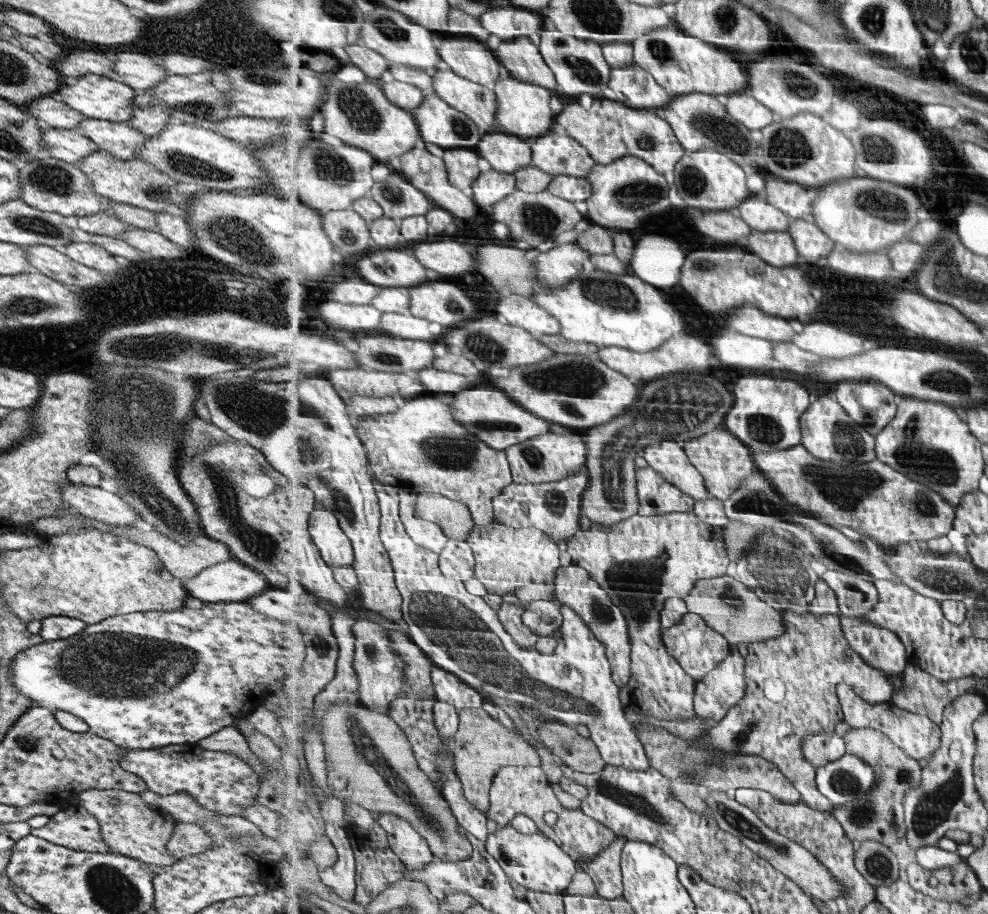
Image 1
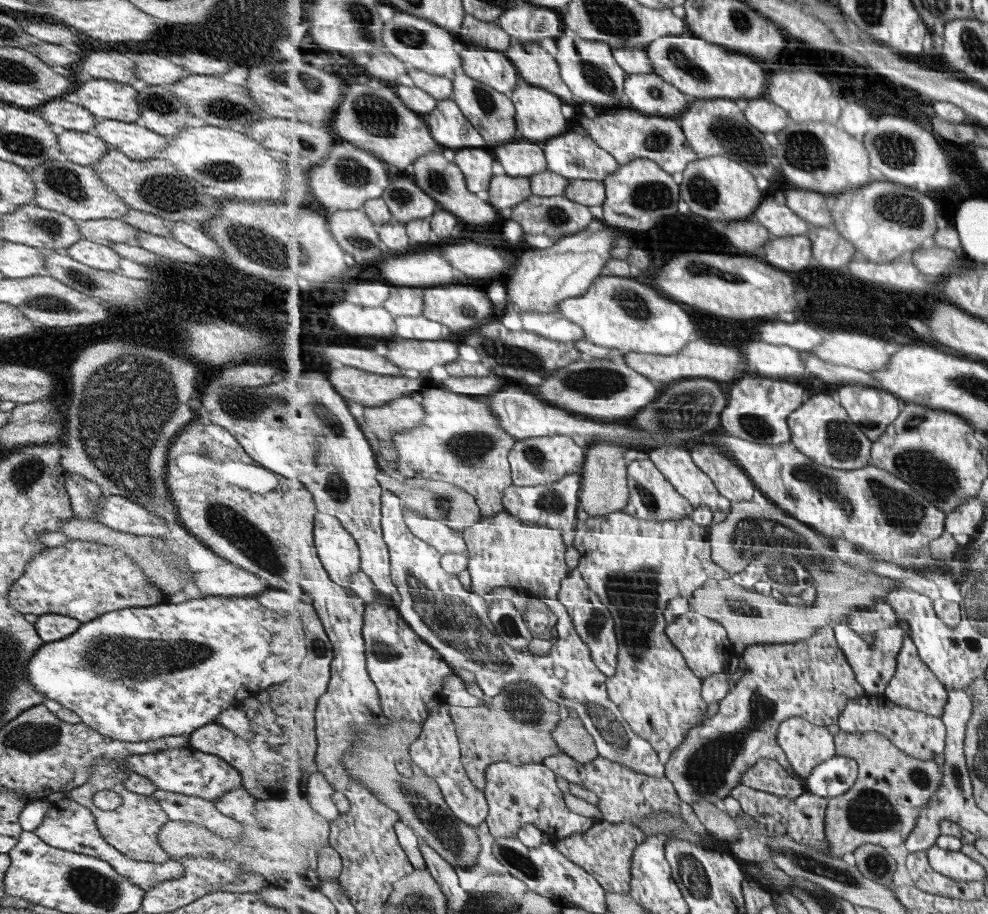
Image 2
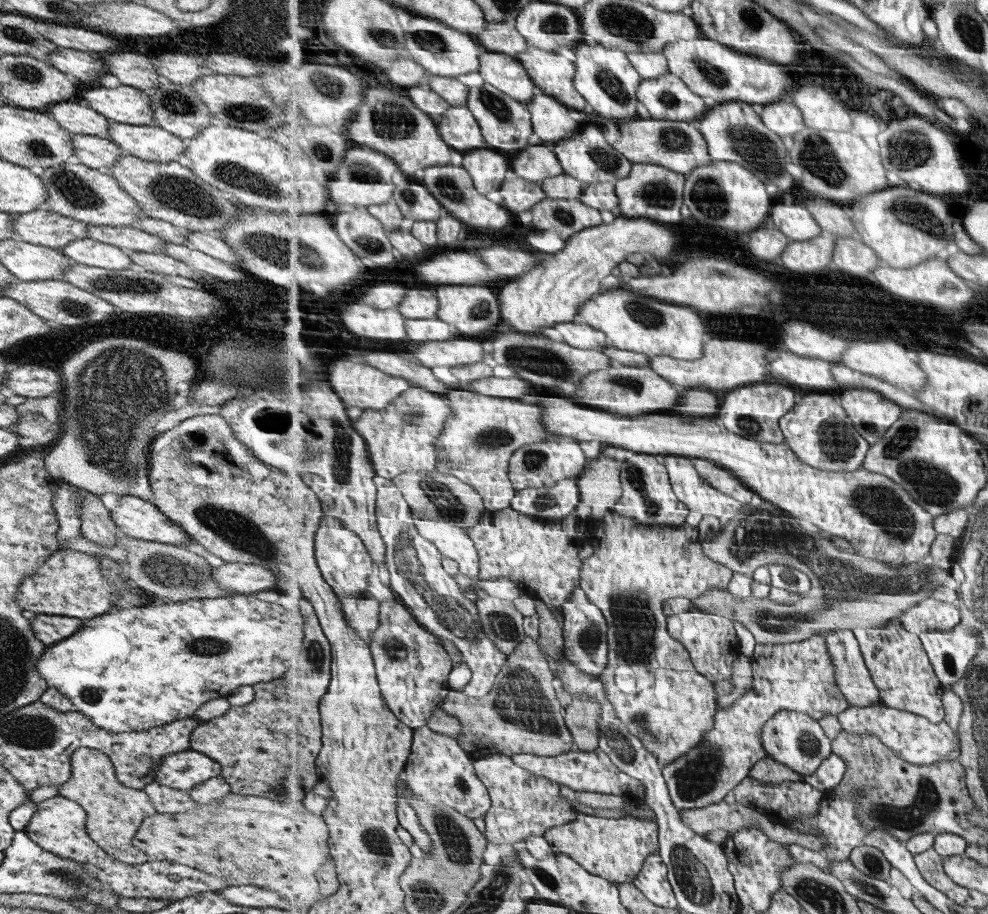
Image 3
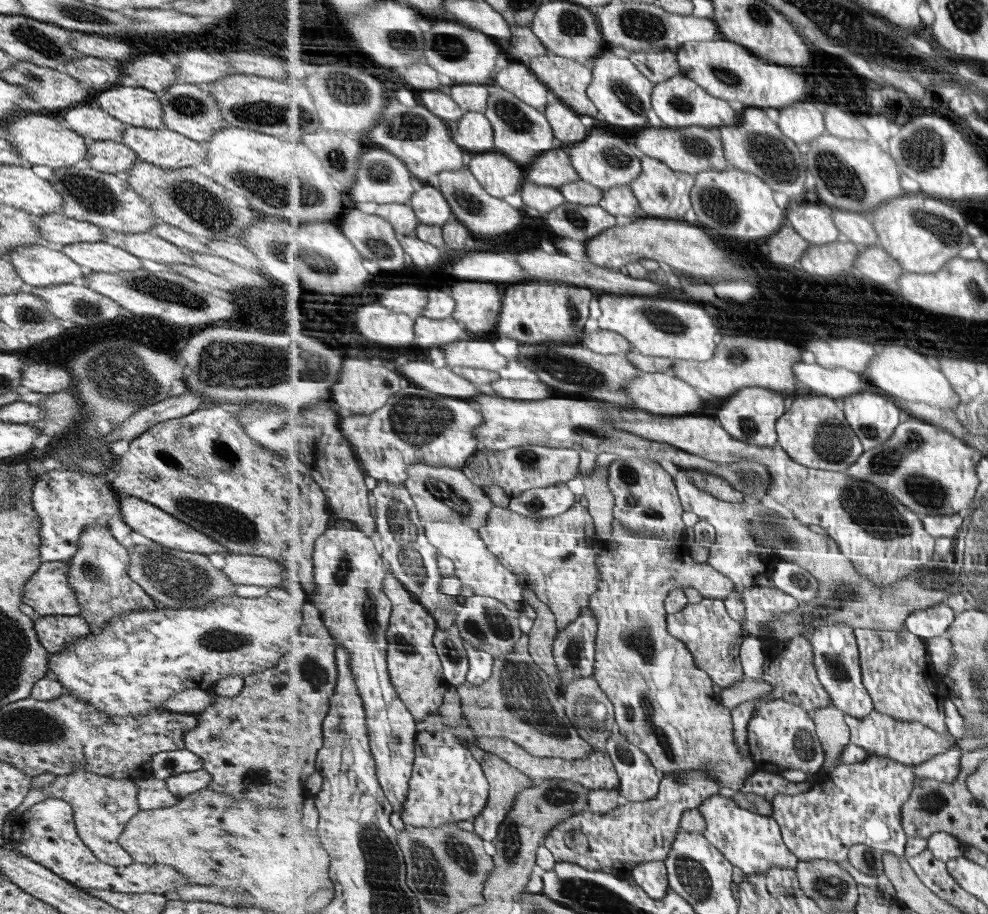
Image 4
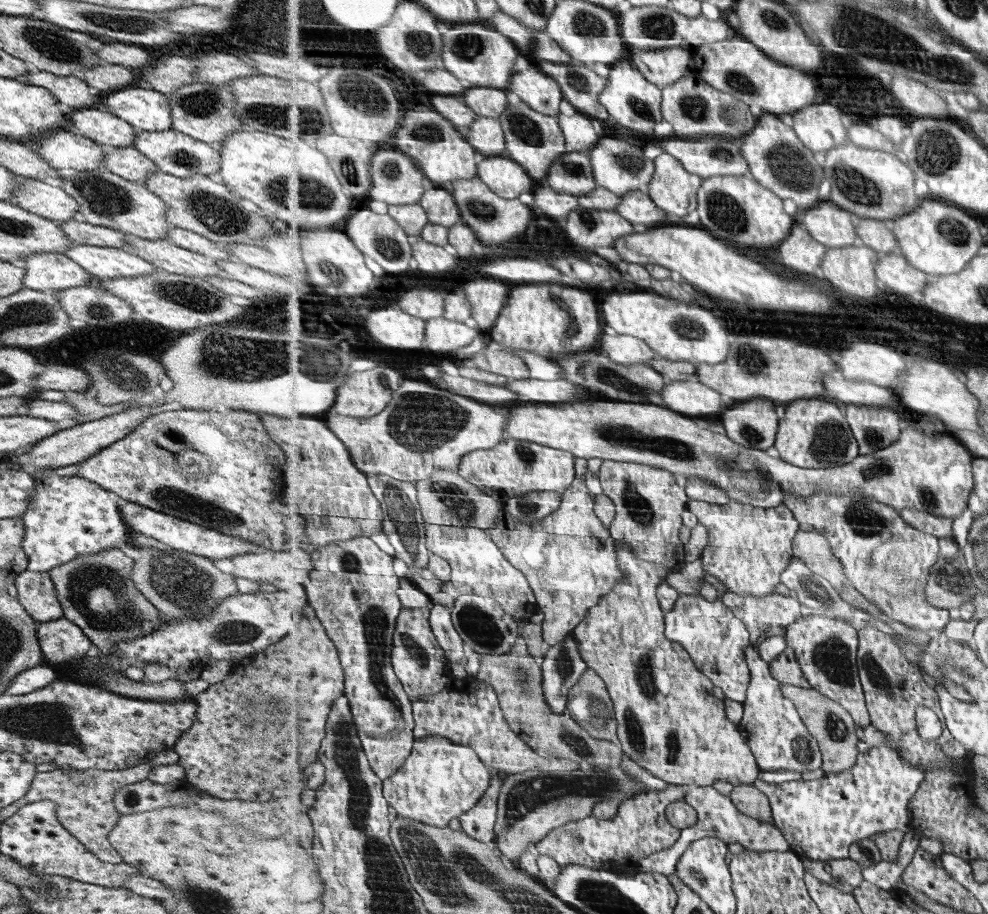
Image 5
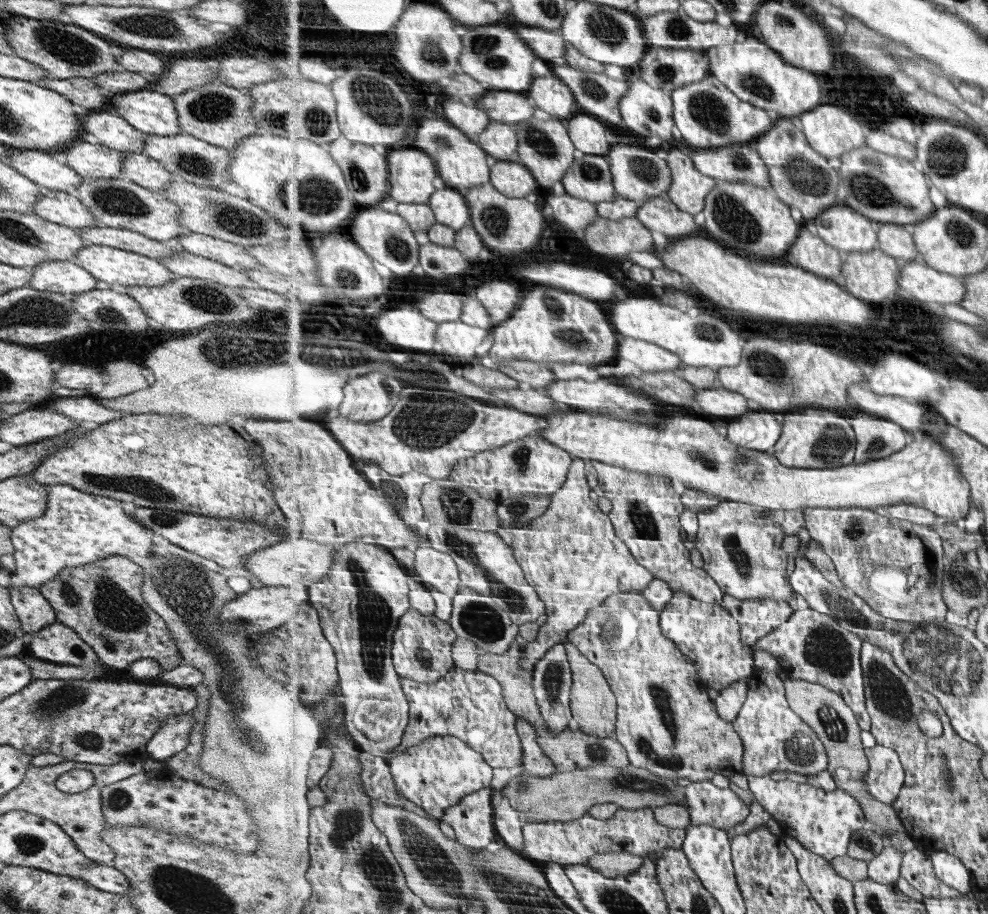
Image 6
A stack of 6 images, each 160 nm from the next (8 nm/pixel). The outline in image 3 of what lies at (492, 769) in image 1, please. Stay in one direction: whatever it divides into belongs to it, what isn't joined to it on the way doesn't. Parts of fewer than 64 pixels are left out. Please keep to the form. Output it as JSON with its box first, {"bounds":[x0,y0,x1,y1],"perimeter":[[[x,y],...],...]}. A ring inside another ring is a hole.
{"bounds":[441,636,576,761],"perimeter":[[[526,636],[524,643],[508,655],[507,663],[501,667],[492,691],[485,698],[471,698],[463,691],[452,691],[441,706],[447,714],[457,717],[462,722],[462,734],[457,740],[468,752],[473,761],[484,759],[489,755],[530,754],[535,756],[559,756],[576,750],[576,740],[566,723],[566,708],[557,700],[555,687],[558,681],[555,678],[548,656],[541,649],[539,642],[531,636]]]}

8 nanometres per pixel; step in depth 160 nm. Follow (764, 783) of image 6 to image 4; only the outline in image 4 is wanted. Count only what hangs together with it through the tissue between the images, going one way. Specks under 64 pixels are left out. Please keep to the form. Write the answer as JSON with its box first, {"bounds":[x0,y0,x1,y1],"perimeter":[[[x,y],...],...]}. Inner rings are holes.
{"bounds":[772,745,961,861],"perimeter":[[[955,745],[949,752],[938,754],[920,765],[909,766],[895,759],[869,755],[864,761],[857,764],[841,763],[827,773],[821,782],[799,795],[779,794],[772,800],[773,817],[781,825],[784,842],[795,853],[800,861],[825,859],[831,861],[848,861],[849,851],[856,844],[866,844],[884,852],[891,852],[901,860],[907,859],[906,846],[908,833],[905,832],[902,821],[903,805],[911,798],[915,783],[921,778],[934,778],[941,782],[955,782],[961,772],[961,748]]]}

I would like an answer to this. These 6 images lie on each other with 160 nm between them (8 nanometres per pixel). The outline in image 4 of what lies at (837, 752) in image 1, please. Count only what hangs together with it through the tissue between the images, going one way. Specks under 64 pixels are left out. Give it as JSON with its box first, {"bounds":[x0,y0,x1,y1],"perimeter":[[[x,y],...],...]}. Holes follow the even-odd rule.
{"bounds":[748,695,826,774],"perimeter":[[[763,695],[755,699],[757,716],[753,716],[748,726],[748,744],[752,747],[751,757],[758,771],[779,773],[789,768],[806,774],[819,772],[824,768],[826,752],[823,741],[816,735],[812,714],[785,700],[769,700],[767,697]]]}

